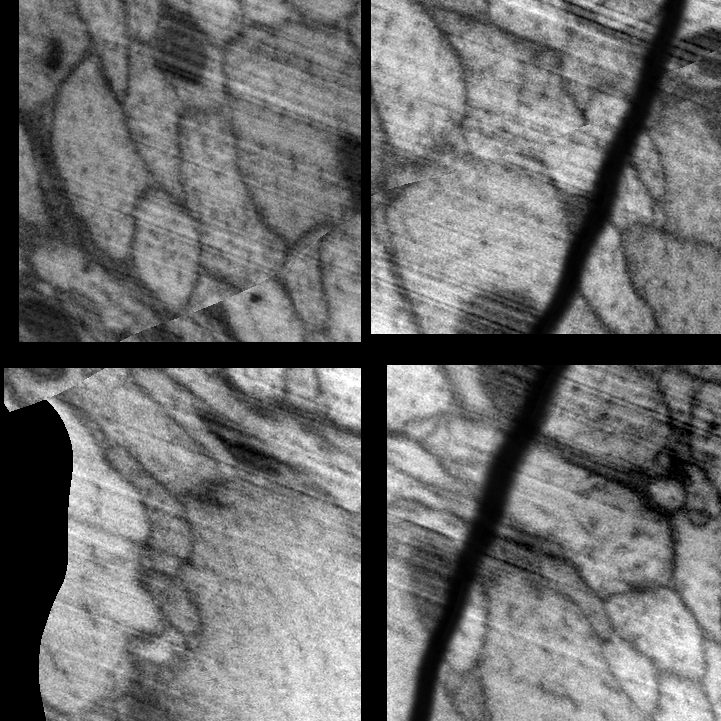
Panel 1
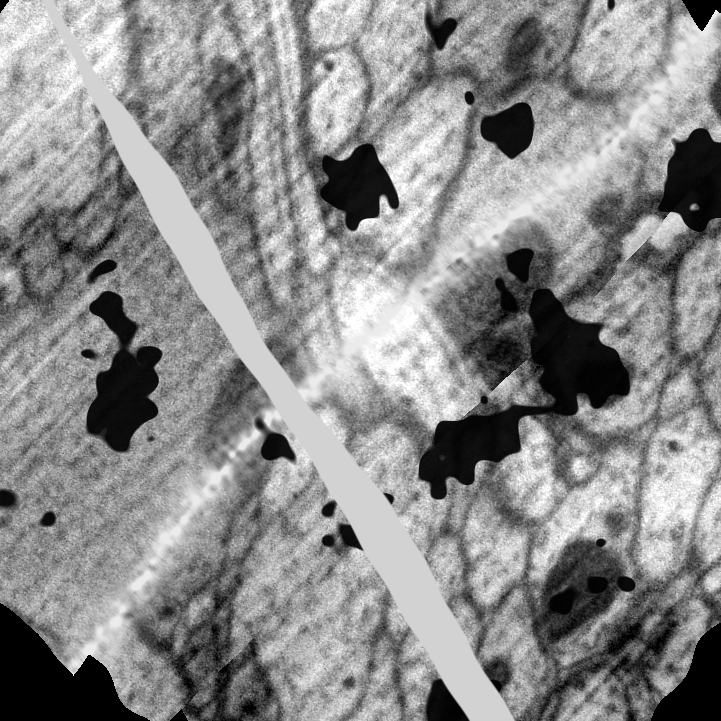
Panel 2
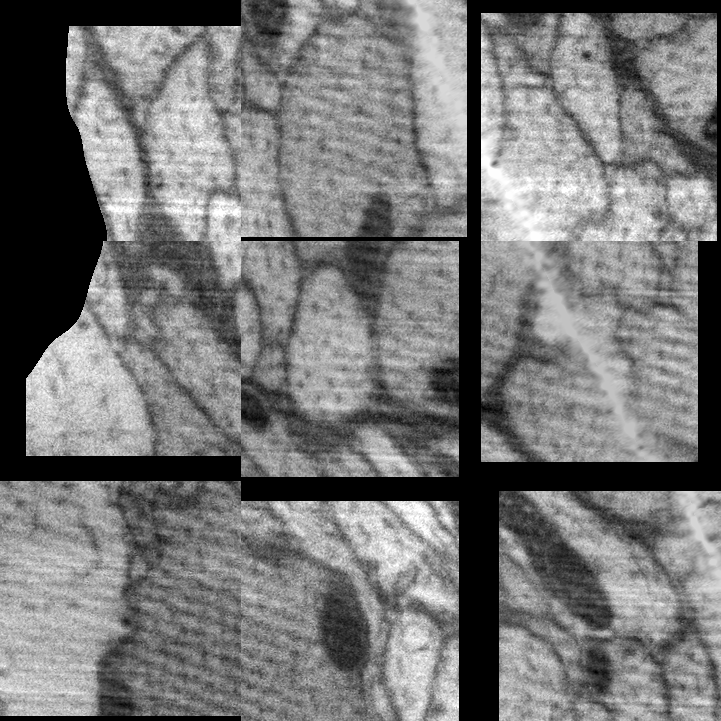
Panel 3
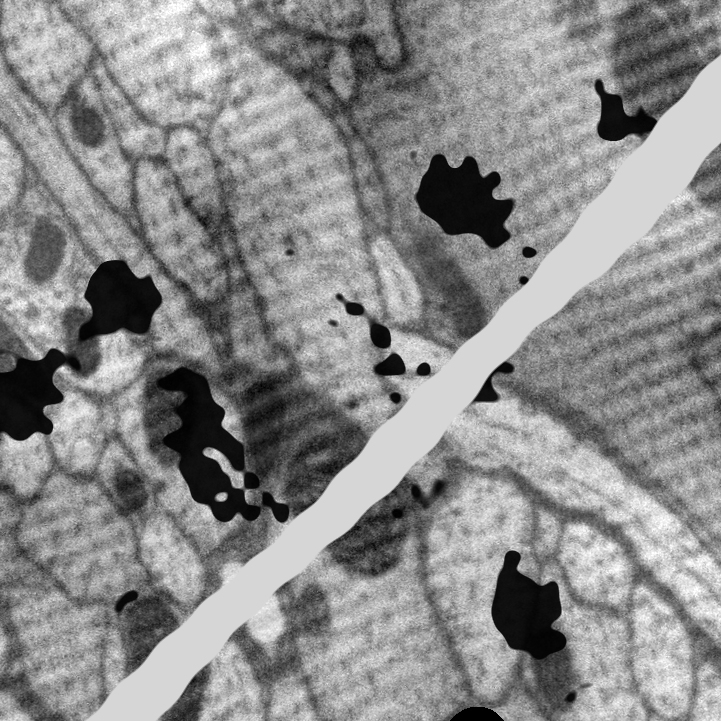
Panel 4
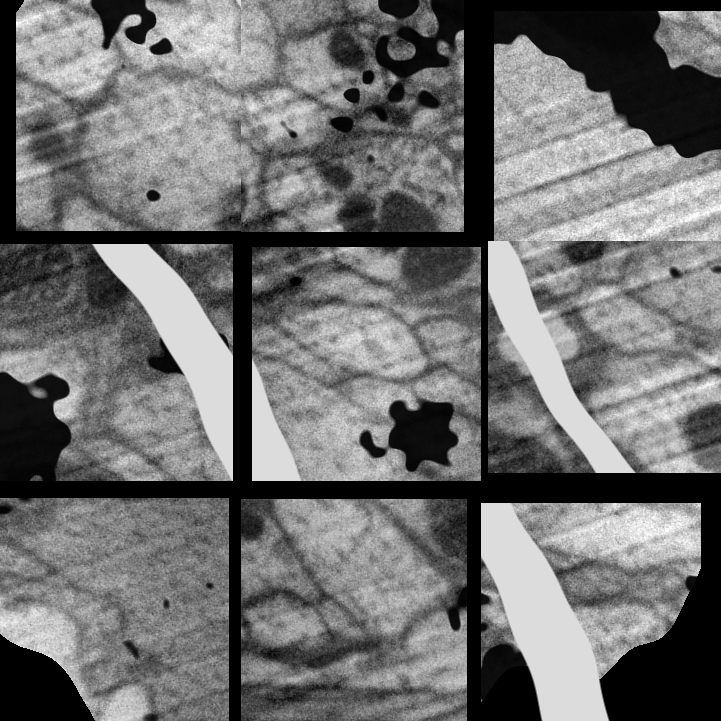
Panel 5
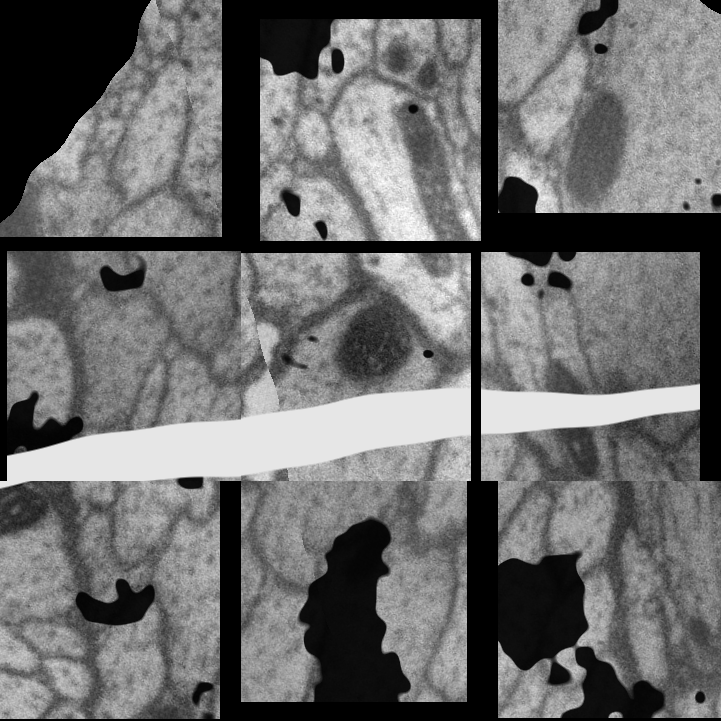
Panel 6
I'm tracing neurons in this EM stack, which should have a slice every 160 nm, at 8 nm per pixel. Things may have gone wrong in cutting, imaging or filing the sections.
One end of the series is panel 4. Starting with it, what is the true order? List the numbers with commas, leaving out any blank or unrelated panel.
4, 5, 2, 1, 6, 3

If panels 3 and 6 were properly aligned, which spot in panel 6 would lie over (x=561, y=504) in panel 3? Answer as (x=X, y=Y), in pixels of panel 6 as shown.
(x=398, y=207)

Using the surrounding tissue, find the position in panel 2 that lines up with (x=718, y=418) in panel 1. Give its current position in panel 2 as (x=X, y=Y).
(x=664, y=465)

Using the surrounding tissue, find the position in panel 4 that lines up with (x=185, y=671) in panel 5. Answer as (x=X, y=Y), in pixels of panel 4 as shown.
(x=675, y=235)

